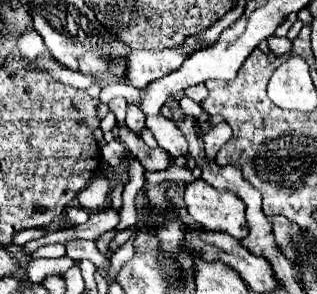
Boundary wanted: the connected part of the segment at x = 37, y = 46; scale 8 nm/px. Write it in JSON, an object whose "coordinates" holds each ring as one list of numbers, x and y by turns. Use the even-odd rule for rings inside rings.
{"coordinates":[[28,31,26,35,22,35,22,39,18,39,18,47,20,47,20,53,28,61,34,61,36,57,40,57,46,51,44,49,44,41,36,31]]}

